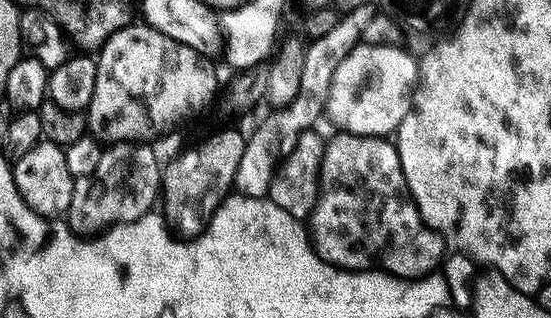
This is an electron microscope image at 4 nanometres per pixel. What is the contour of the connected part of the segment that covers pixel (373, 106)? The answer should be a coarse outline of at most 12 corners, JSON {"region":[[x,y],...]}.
{"region":[[355,45],[325,115],[383,138],[411,106],[420,64],[402,46]]}

